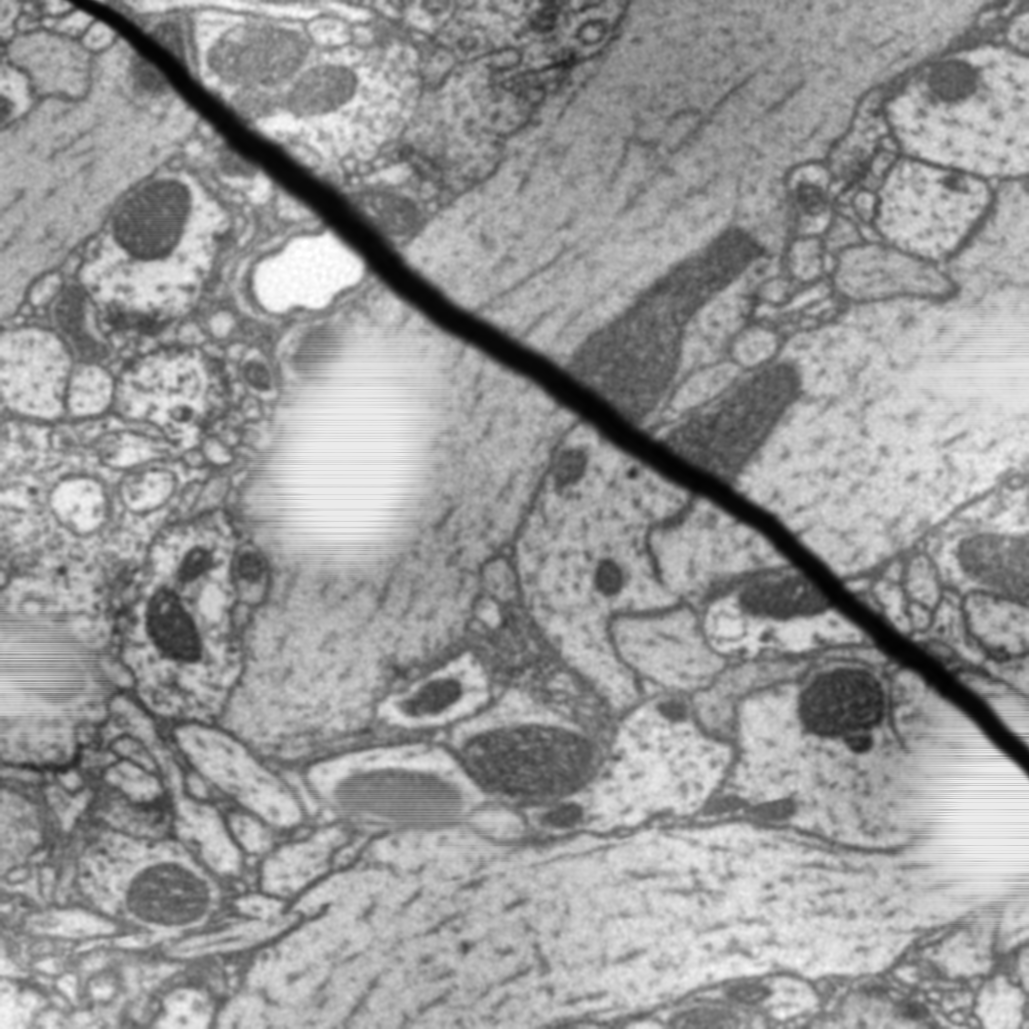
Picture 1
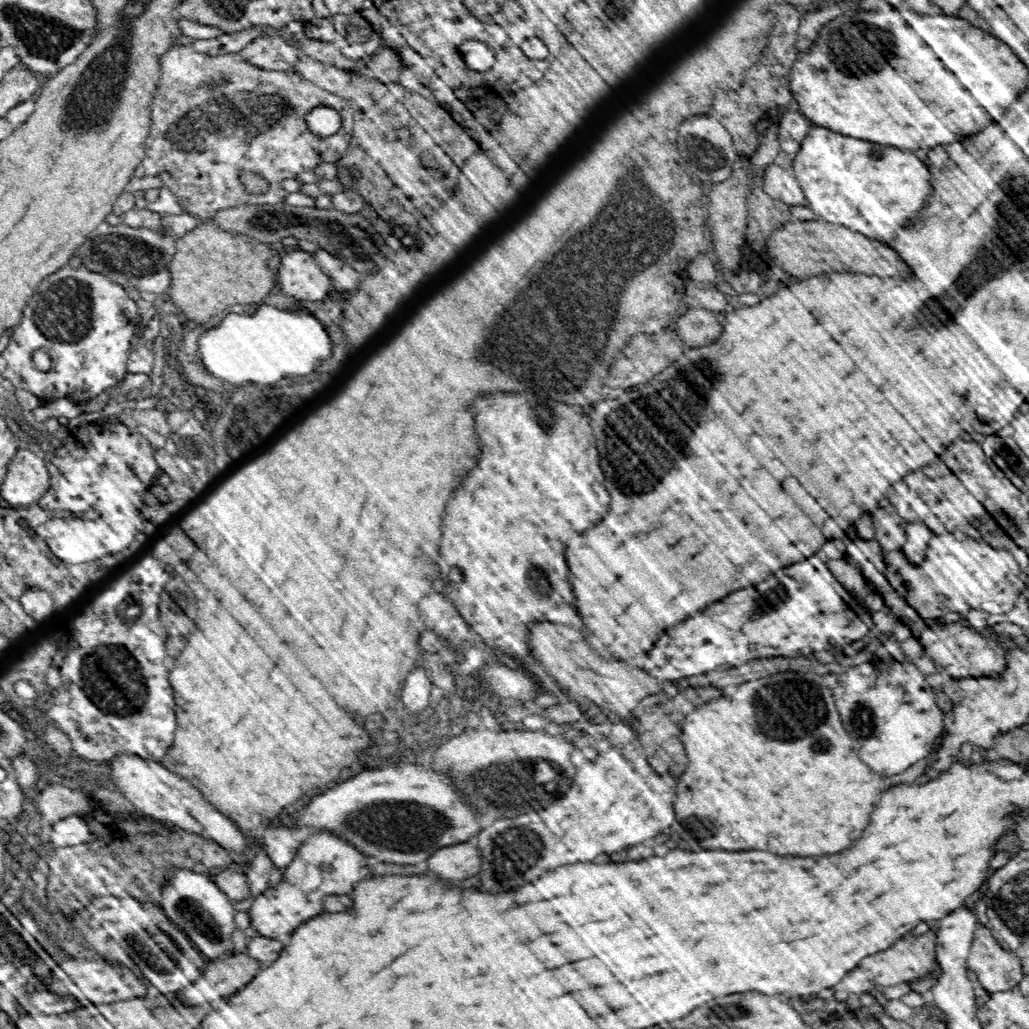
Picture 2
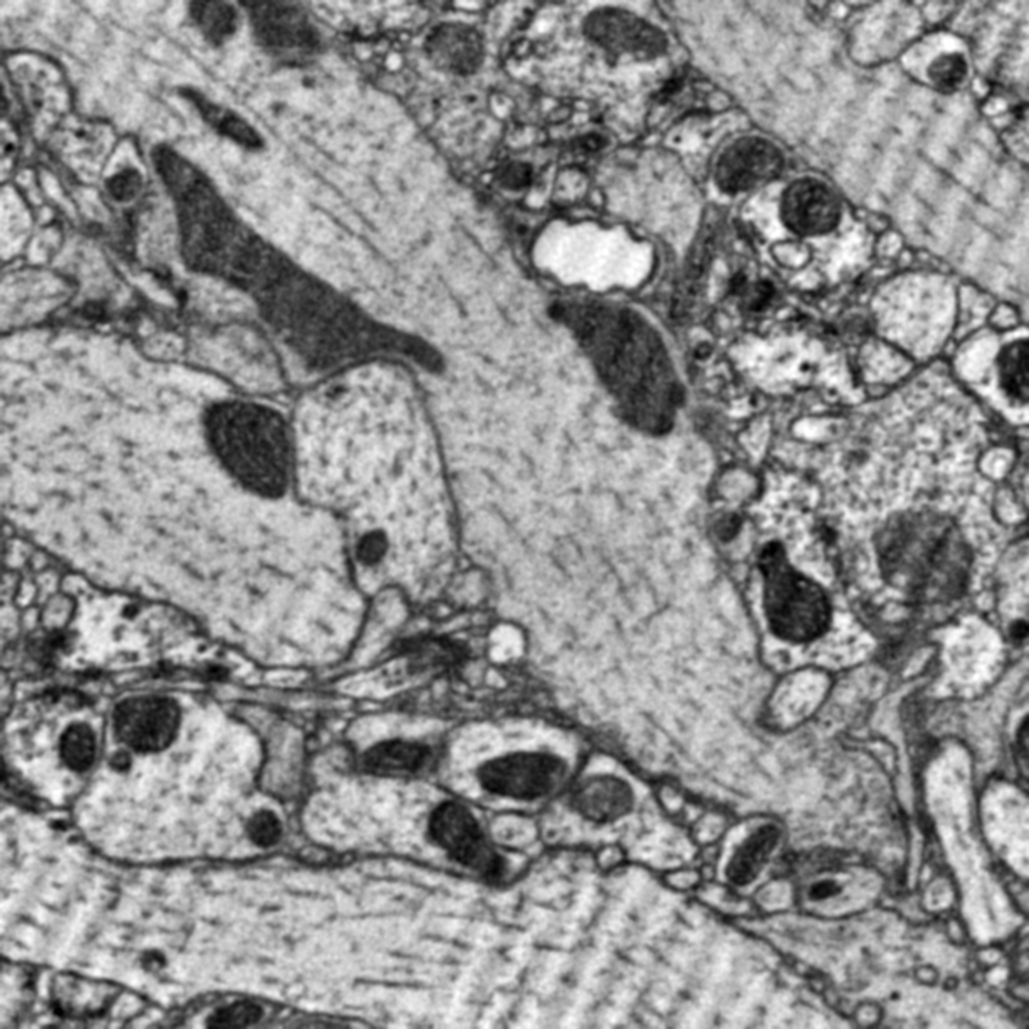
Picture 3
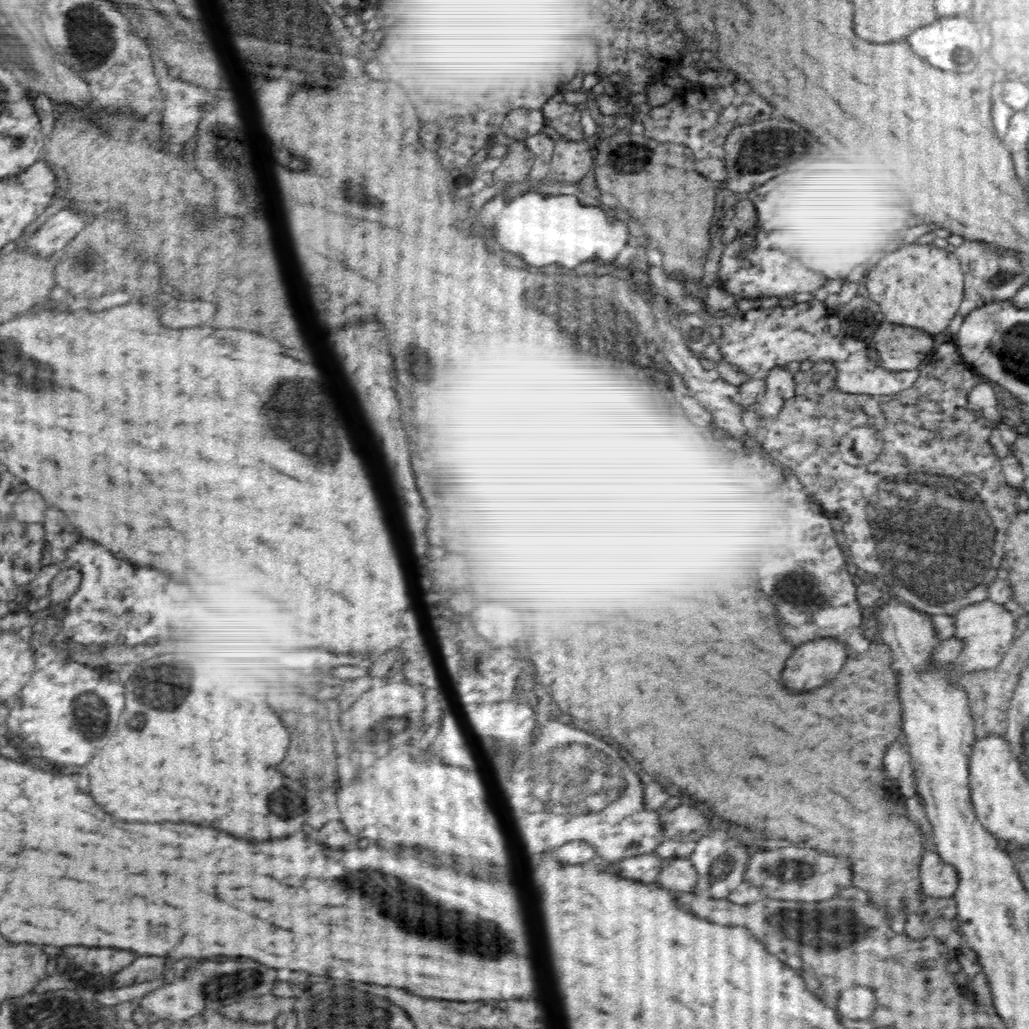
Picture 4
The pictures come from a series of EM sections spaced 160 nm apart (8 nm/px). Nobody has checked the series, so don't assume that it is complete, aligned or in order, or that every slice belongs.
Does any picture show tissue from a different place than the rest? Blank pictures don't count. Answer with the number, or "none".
none

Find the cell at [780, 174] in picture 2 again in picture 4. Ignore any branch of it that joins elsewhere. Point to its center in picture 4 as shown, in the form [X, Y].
[53, 235]

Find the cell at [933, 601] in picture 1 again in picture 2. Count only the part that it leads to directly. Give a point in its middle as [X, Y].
[889, 531]

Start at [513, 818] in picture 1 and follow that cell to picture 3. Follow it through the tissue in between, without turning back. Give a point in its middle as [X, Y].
[510, 829]

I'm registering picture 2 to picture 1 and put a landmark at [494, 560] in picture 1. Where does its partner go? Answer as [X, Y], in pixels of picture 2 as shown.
[426, 588]

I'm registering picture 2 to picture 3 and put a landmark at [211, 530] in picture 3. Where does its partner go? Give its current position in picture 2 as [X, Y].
[693, 523]

